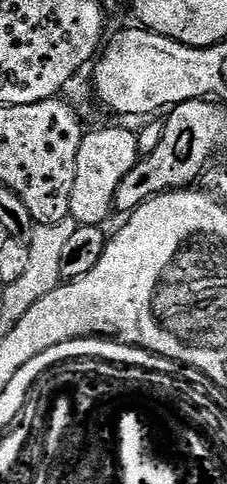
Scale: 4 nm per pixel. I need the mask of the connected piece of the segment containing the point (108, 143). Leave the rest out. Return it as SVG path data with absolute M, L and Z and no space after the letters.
M107 126L104 130L88 129L77 151L77 180L73 180L71 217L81 226L103 226L115 210L117 188L121 180L137 165L141 157L139 138L123 126Z

